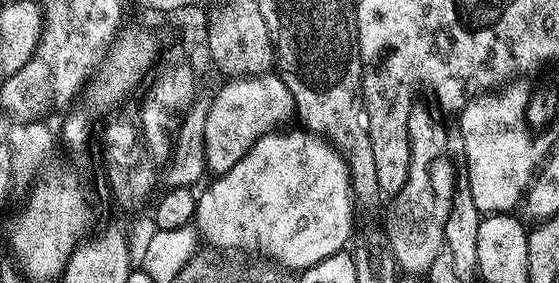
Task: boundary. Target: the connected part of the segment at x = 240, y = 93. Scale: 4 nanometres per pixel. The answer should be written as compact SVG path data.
M277 73L247 74L244 78L230 78L218 90L215 98L209 99L208 120L204 120L204 152L206 156L206 169L211 175L217 176L236 168L236 164L266 134L273 134L289 118L295 117L296 111L292 92L284 88L284 80L280 80Z

